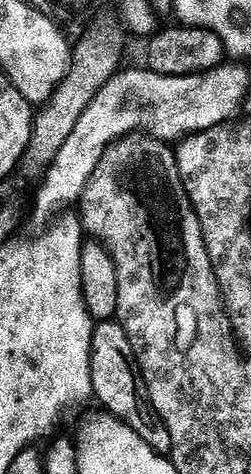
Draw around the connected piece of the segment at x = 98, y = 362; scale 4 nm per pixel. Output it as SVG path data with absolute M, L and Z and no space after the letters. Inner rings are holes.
M116 320L100 322L93 330L93 397L101 400L106 414L115 417L135 431L139 438L146 441L159 454L172 454L171 431L155 411L149 398L149 389L141 378L137 368L137 359L133 356L131 339L127 331Z

